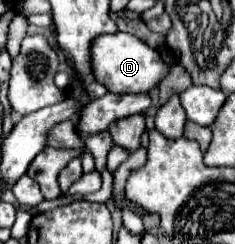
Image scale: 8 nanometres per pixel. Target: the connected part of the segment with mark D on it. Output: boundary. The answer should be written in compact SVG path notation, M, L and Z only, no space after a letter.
M103 34L95 38L91 48L93 58L93 76L99 84L103 84L109 92L115 94L139 94L139 92L151 92L159 82L167 76L169 66L163 62L161 54L141 42L133 34Z

